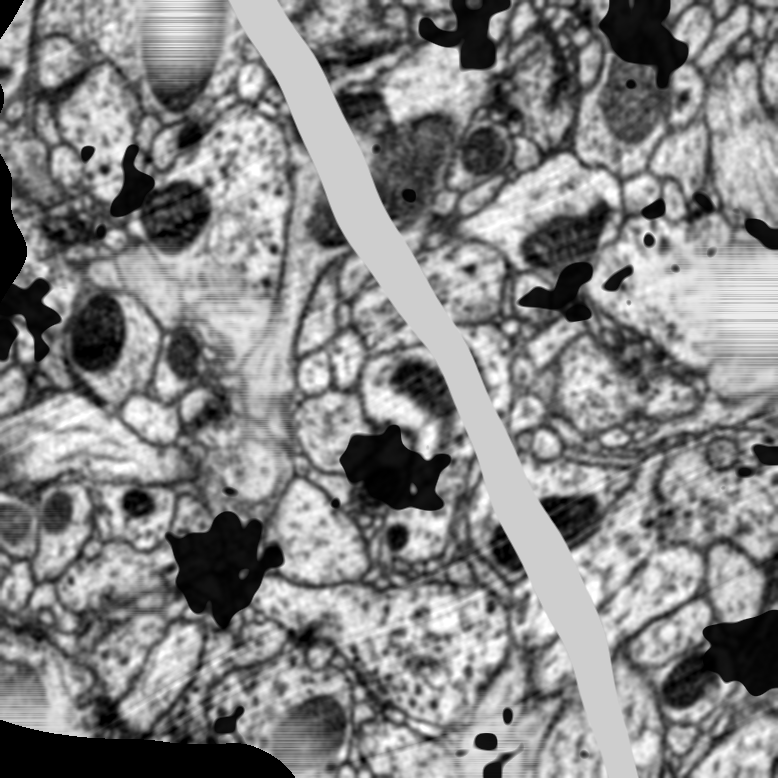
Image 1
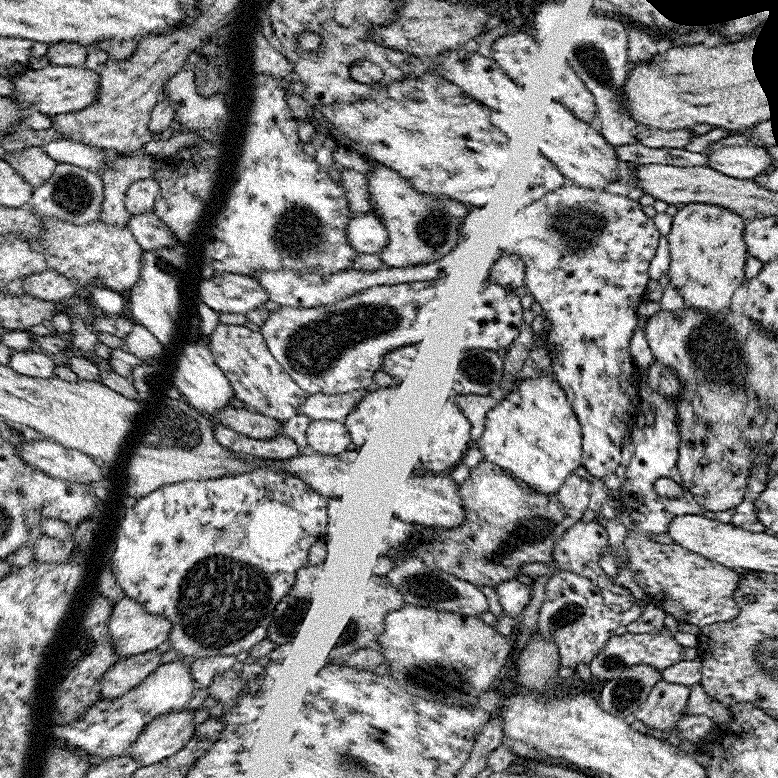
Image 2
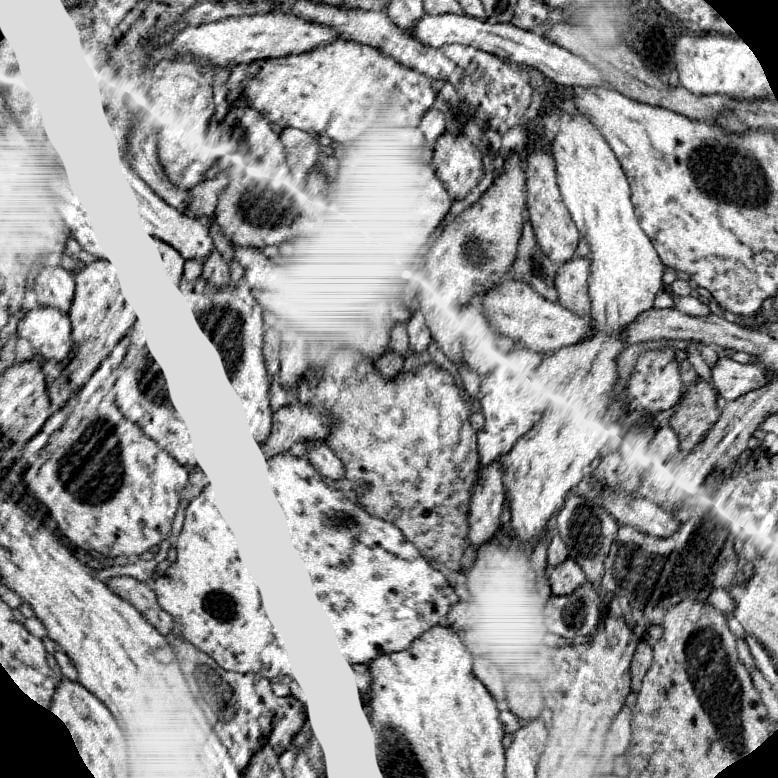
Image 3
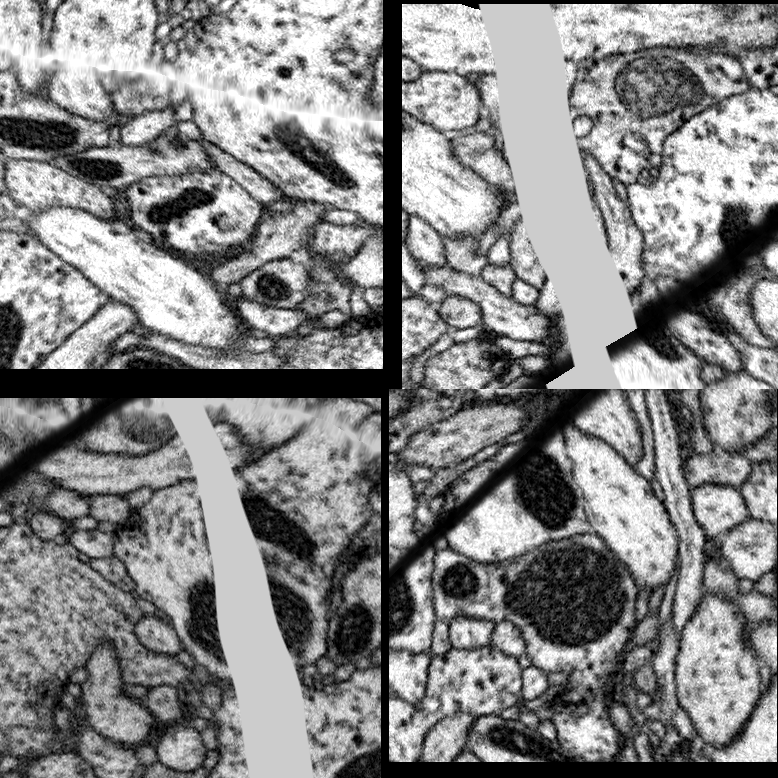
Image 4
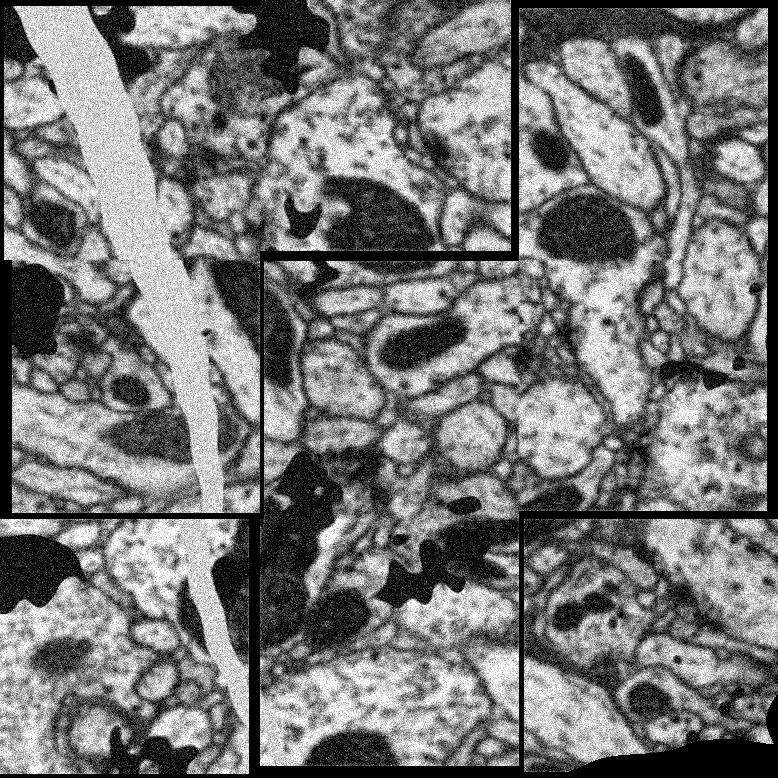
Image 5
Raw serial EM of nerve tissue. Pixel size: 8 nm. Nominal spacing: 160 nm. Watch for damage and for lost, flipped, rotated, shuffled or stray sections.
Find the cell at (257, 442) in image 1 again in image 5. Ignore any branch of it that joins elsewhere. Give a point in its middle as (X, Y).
(436, 525)

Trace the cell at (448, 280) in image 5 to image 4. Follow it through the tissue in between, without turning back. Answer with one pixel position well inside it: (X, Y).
(407, 676)

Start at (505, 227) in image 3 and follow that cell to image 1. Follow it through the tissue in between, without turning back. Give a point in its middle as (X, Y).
(336, 440)

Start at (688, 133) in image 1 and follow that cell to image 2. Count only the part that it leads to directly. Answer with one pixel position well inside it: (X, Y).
(118, 174)

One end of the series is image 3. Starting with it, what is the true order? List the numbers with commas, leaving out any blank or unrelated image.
3, 4, 5, 2, 1

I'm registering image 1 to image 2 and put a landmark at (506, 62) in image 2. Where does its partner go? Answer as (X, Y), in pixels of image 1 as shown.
(681, 619)

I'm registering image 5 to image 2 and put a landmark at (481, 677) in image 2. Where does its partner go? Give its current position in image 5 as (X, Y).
(481, 647)

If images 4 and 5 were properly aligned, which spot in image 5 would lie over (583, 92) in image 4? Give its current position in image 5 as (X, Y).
(177, 87)

